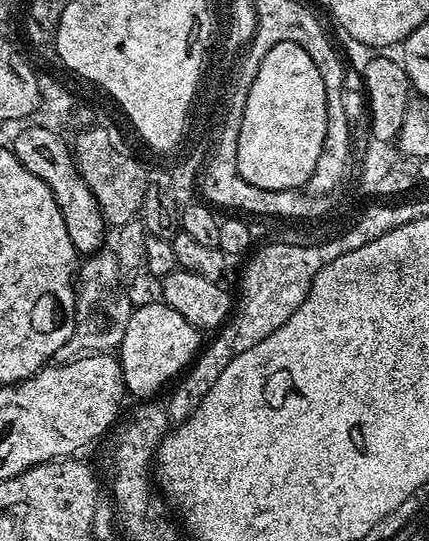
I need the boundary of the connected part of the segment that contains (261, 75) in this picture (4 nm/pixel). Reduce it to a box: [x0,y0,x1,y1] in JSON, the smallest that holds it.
[236,42,325,192]

